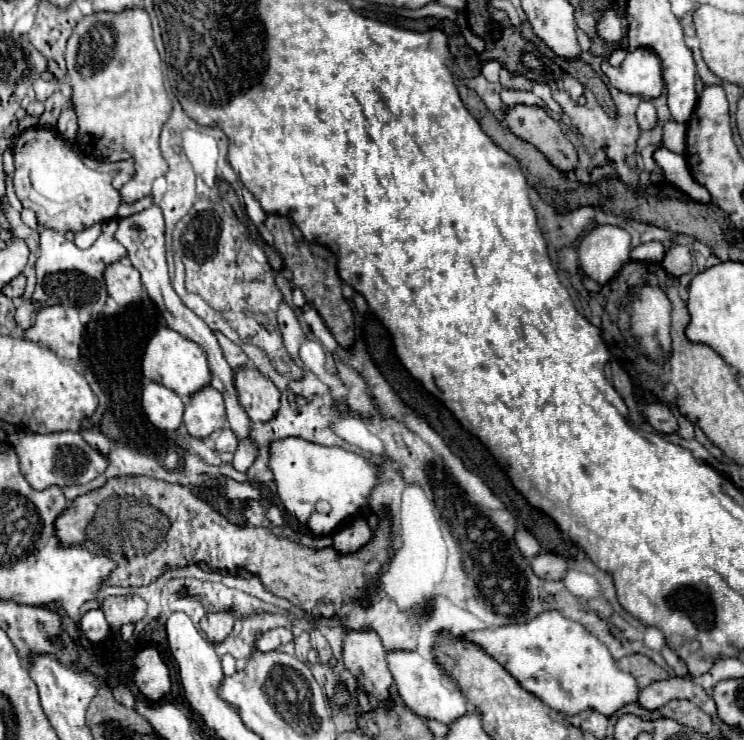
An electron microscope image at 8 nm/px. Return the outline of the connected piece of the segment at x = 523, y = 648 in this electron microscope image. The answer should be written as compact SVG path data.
M546 611L522 625L480 629L464 637L494 657L526 691L564 715L594 709L610 717L622 705L638 697L636 679L616 667L610 651L580 623L566 619L558 611Z

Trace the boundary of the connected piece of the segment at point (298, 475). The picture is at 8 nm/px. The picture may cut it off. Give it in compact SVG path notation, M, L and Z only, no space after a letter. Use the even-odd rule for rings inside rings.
M288 437L288 439L272 443L270 469L272 469L276 485L278 485L278 497L282 499L286 511L290 515L294 515L302 525L306 525L316 535L334 533L334 529L342 521L346 521L348 517L354 517L362 507L366 507L370 491L376 483L376 473L378 473L378 469L358 453L350 453L346 449L340 449L340 447L316 445L316 443L298 439L298 437Z

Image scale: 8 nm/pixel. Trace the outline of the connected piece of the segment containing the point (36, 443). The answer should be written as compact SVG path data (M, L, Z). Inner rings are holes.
M20 431L10 435L8 441L14 445L20 457L20 469L34 489L46 489L52 485L64 487L64 485L88 483L96 479L100 473L104 473L108 467L108 457L102 455L98 449L90 447L82 439L82 435L74 431L60 431L60 433L48 433L48 435Z

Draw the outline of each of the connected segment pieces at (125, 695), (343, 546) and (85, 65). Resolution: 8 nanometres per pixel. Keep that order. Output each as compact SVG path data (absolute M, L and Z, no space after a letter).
M120 685L120 687L114 689L114 699L120 701L128 709L136 709L136 697L134 697L134 693L128 687L124 687L124 685Z
M356 517L350 525L342 527L332 535L334 549L340 553L354 553L372 539L372 531L364 517Z
M126 9L122 13L92 13L80 19L66 45L66 65L72 87L70 103L78 117L78 133L76 133L78 151L82 155L90 155L106 163L132 159L134 177L126 185L122 185L120 197L124 203L134 203L142 197L148 197L152 181L168 171L168 163L160 153L158 139L162 125L172 113L172 101L164 89L164 77L160 69L162 61L154 45L152 23L148 13L144 9Z

